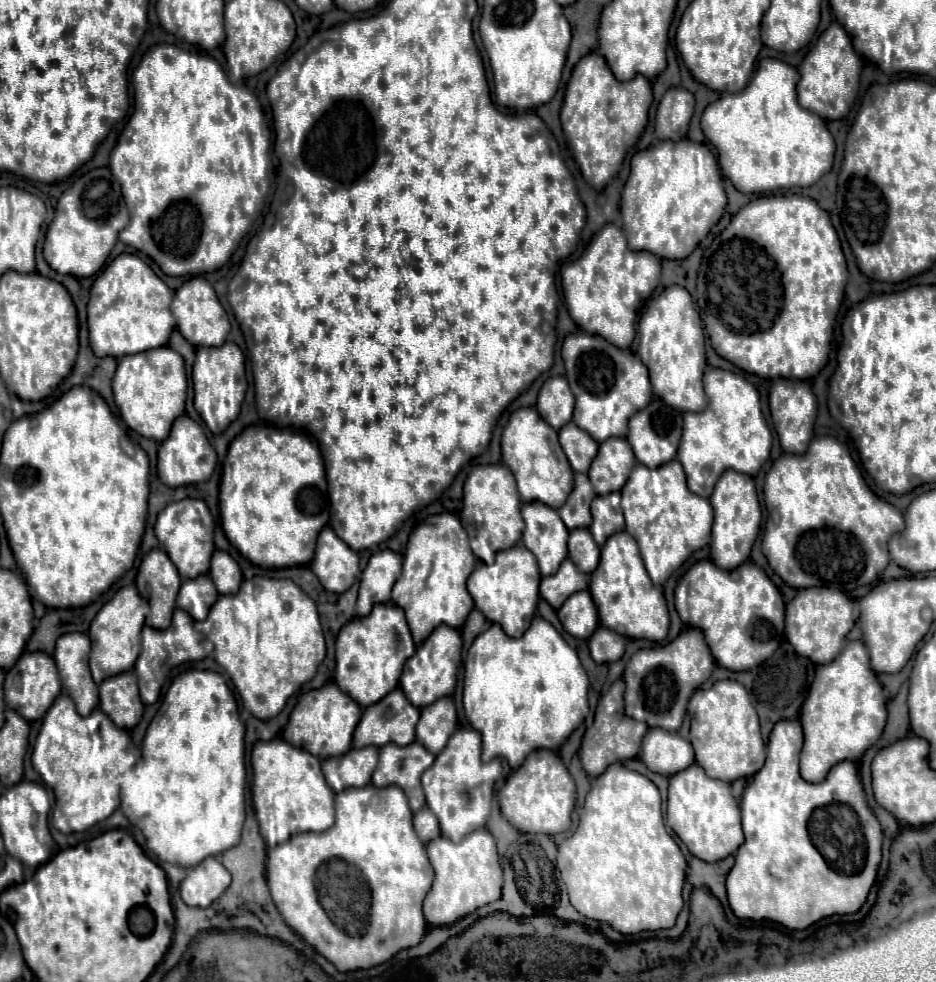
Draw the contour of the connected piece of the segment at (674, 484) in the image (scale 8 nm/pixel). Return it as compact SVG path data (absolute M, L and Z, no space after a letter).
M636 460L624 488L616 491L596 498L606 498L606 504L616 512L616 518L622 518L622 530L626 518L626 532L636 538L646 570L656 586L662 586L694 550L710 542L714 519L712 506L706 498L688 490L686 474L678 460L662 464L656 470L650 470Z

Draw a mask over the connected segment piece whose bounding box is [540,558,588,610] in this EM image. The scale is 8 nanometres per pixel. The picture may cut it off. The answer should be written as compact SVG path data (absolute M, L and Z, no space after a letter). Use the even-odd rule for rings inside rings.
M566 558L558 572L552 576L542 578L540 582L540 596L552 606L560 608L566 598L570 598L574 592L588 588L588 576L584 572L578 572L578 568Z

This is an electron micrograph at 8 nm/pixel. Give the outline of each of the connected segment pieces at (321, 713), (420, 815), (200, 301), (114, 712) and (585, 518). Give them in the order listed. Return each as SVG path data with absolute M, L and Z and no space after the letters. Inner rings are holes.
M328 682L322 688L304 692L300 696L282 736L288 744L302 748L318 758L342 756L352 748L352 732L358 720L360 720L360 706L354 704L354 700L346 696L334 682Z
M424 806L422 810L418 810L414 814L414 830L418 834L418 838L426 844L434 838L440 836L440 828L438 828L438 818Z
M190 278L186 280L174 294L172 300L172 314L178 320L180 334L194 346L222 346L230 332L230 320L226 310L216 298L214 288L204 278Z
M132 670L110 676L100 684L100 708L124 730L132 730L140 722L144 704L138 696L138 680Z
M574 474L574 488L562 508L558 508L558 514L562 516L568 530L574 528L586 528L592 522L590 516L590 502L594 498L594 490L590 486L590 480L586 474Z

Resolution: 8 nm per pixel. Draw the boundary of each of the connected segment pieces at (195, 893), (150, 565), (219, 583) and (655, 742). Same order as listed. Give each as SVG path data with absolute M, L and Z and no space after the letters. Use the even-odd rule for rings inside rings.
M206 858L198 866L194 866L194 868L188 870L188 876L180 884L180 896L182 896L184 904L188 904L188 906L208 908L228 886L230 886L230 874L222 866L222 862L218 858Z
M154 548L144 556L136 574L136 586L150 604L146 626L156 630L168 628L180 588L180 576L162 548Z
M216 550L214 556L212 556L210 578L214 580L220 594L234 594L240 588L242 572L240 572L240 566L232 560L230 554Z
M650 728L642 742L640 760L648 766L648 770L672 776L674 772L694 764L694 750L692 744L676 732Z

